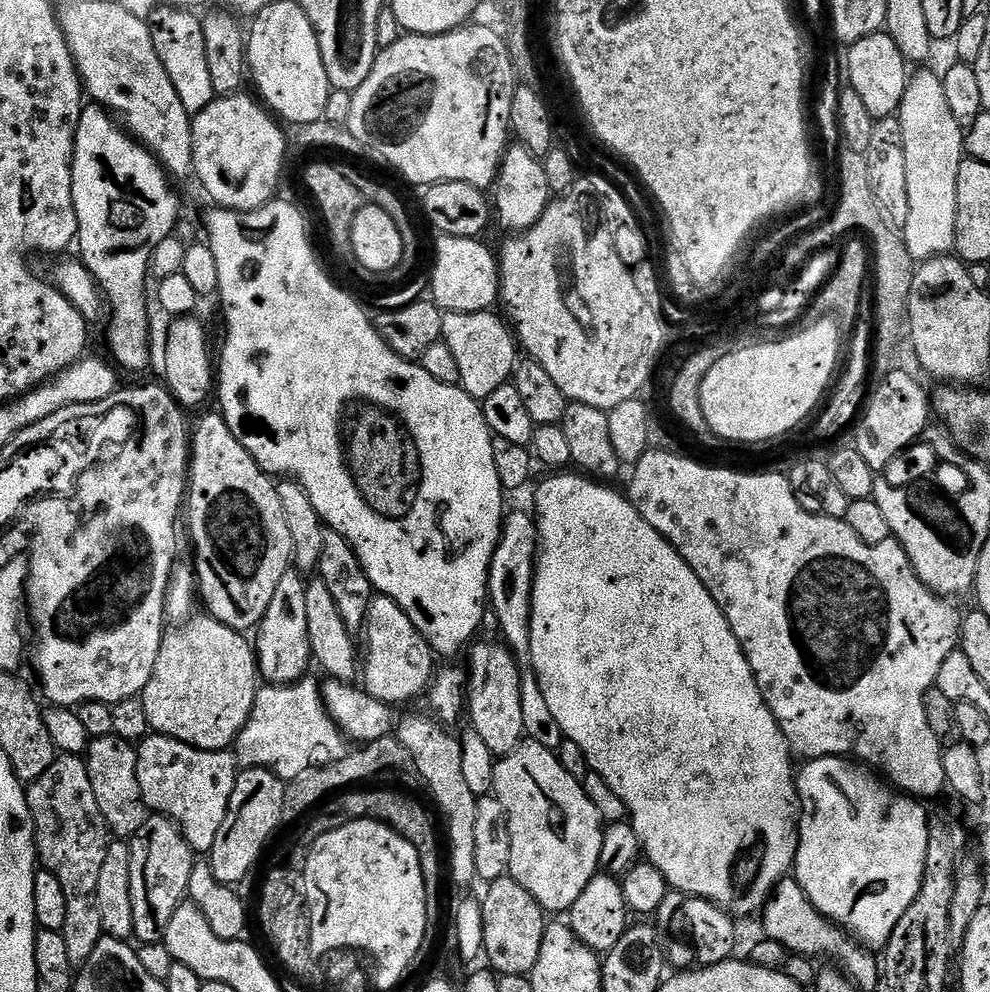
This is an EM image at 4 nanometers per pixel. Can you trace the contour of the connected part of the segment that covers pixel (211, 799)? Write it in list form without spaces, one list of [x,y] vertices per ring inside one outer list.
[[[149,734],[135,745],[138,758],[138,786],[142,786],[144,804],[153,813],[169,816],[180,827],[180,833],[192,847],[193,853],[211,853],[214,838],[226,822],[230,794],[238,765],[231,751],[211,752],[178,742],[169,736]]]

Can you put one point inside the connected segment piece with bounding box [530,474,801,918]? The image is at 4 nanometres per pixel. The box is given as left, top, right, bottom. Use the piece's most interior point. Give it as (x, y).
(637, 662)

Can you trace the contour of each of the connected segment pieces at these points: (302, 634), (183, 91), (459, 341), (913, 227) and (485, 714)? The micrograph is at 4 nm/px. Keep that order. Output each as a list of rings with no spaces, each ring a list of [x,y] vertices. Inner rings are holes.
[[[291,568],[286,574],[282,574],[282,579],[278,582],[277,589],[274,590],[273,601],[270,602],[262,623],[258,625],[256,634],[259,634],[259,638],[258,642],[255,641],[254,651],[257,656],[259,675],[267,683],[293,685],[303,679],[309,673],[307,672],[309,666],[312,666],[314,659],[308,628],[306,585],[305,577],[295,568]]]
[[[165,6],[153,10],[150,27],[154,50],[158,50],[158,58],[162,58],[162,66],[166,66],[166,74],[170,74],[174,90],[178,90],[178,98],[182,98],[182,106],[186,106],[188,115],[194,118],[199,112],[206,110],[206,106],[210,106],[210,102],[217,97],[214,82],[210,82],[203,19],[187,8]]]
[[[492,310],[486,312],[444,312],[444,317],[442,318],[442,342],[446,346],[450,346],[450,350],[454,353],[454,358],[458,362],[458,374],[460,375],[459,387],[463,388],[466,394],[470,394],[475,400],[481,402],[486,398],[490,398],[490,394],[494,394],[494,390],[498,390],[498,386],[509,383],[513,379],[518,363],[518,357],[516,357],[516,348],[518,352],[517,337],[514,335],[513,329],[507,323],[504,325],[494,313],[495,311]]]
[[[916,70],[911,73],[910,79],[908,81],[908,85],[906,86],[906,94],[902,98],[902,106],[899,110],[899,118],[900,118],[900,125],[902,126],[902,143],[906,145],[906,194],[910,194],[910,214],[906,214],[906,222],[902,226],[902,237],[906,244],[906,248],[909,251],[910,255],[912,255],[913,259],[916,262],[923,262],[925,260],[933,260],[935,256],[946,256],[949,255],[955,249],[956,246],[956,223],[958,222],[958,166],[966,159],[965,153],[965,129],[960,128],[958,126],[957,120],[954,118],[954,113],[950,110],[950,105],[946,103],[946,93],[942,90],[942,82],[940,81],[940,76],[937,73],[932,72],[920,72],[924,70]]]
[[[499,639],[473,643],[471,652],[472,672],[470,668],[470,679],[466,684],[466,712],[469,717],[472,715],[471,731],[477,732],[482,742],[490,746],[493,756],[508,756],[525,739],[522,726],[521,665],[512,649]]]

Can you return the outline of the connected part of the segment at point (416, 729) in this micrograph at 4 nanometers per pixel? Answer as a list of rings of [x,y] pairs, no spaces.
[[[408,716],[404,721],[399,721],[398,727],[395,729],[394,735],[396,739],[402,742],[402,746],[406,746],[411,763],[416,764],[416,768],[420,771],[422,779],[428,783],[428,788],[432,791],[432,796],[436,799],[436,804],[440,807],[442,815],[448,819],[448,840],[446,836],[446,856],[450,861],[450,880],[452,872],[452,880],[462,887],[468,888],[472,883],[478,880],[478,865],[474,858],[474,833],[478,830],[478,797],[470,791],[469,784],[466,783],[462,771],[462,746],[459,739],[455,735],[451,736],[449,729],[441,724],[439,720],[428,716]]]

